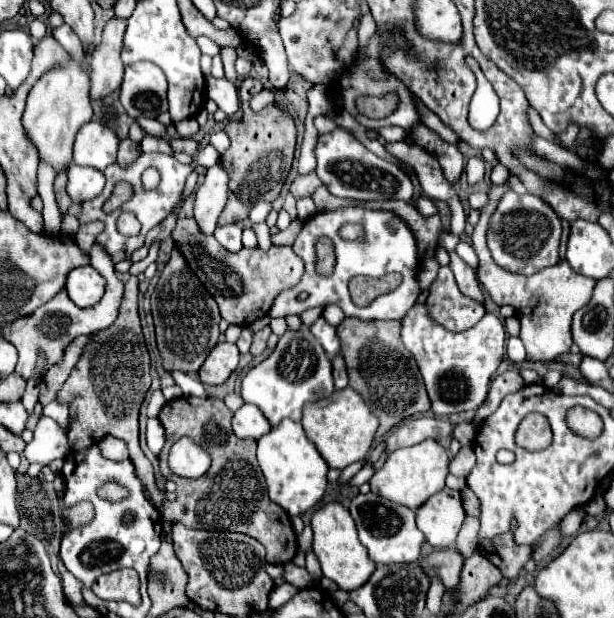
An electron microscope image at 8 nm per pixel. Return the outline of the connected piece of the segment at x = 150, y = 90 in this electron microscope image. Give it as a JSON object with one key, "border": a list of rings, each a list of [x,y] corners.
{"border":[[[138,62],[126,68],[120,88],[120,102],[132,118],[156,118],[168,110],[166,76],[150,62]]]}

